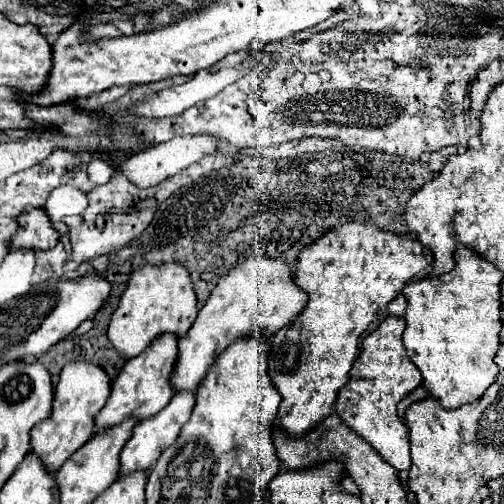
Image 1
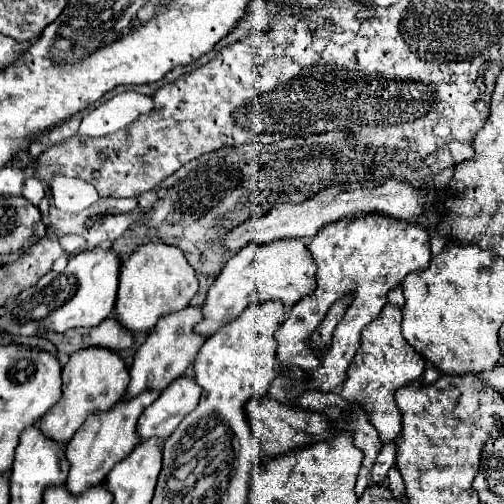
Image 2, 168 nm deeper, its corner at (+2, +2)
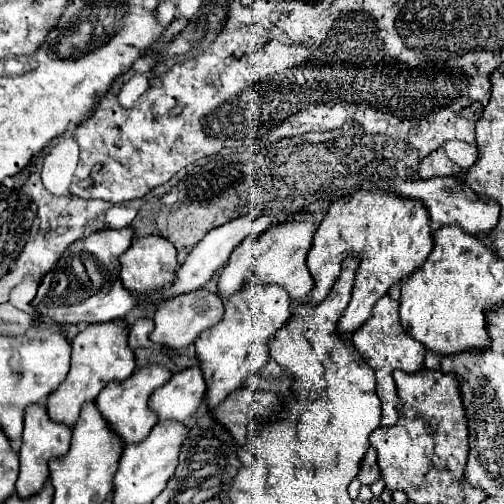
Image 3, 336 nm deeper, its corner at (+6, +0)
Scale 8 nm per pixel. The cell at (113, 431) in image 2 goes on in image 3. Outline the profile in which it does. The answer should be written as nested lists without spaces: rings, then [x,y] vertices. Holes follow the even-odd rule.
[[[151,364],[145,368],[137,368],[133,372],[133,376],[129,380],[125,380],[125,384],[109,384],[109,388],[103,388],[101,396],[97,396],[97,400],[95,400],[97,410],[101,412],[101,416],[109,424],[111,432],[115,432],[121,438],[123,448],[145,440],[149,430],[157,424],[157,418],[153,416],[153,412],[149,412],[147,404],[149,404],[151,394],[157,388],[161,388],[169,378],[171,378],[171,372],[165,366]]]

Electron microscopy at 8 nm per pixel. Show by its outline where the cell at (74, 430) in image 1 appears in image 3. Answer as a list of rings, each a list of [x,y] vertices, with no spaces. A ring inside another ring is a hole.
[[[121,320],[115,322],[103,322],[103,324],[91,324],[85,330],[81,330],[73,338],[73,350],[71,350],[71,370],[57,388],[47,398],[47,414],[53,422],[67,424],[73,428],[79,420],[81,408],[87,402],[93,402],[97,394],[109,384],[109,382],[123,382],[127,380],[135,370],[135,356],[133,350],[127,344],[127,326]]]

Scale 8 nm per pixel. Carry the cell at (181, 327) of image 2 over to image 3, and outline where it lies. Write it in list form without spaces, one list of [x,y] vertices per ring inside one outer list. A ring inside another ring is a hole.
[[[199,288],[197,292],[189,292],[189,294],[181,294],[175,298],[165,300],[165,304],[161,304],[153,316],[155,320],[155,330],[149,334],[149,340],[153,340],[155,344],[161,344],[169,350],[177,350],[181,352],[183,348],[191,346],[197,336],[201,336],[201,332],[205,332],[207,328],[215,326],[223,316],[223,302],[217,294],[207,292],[203,288]]]

